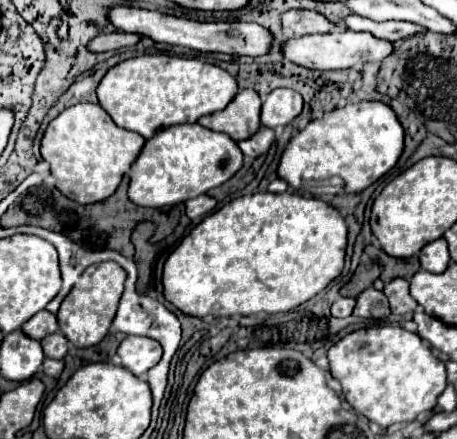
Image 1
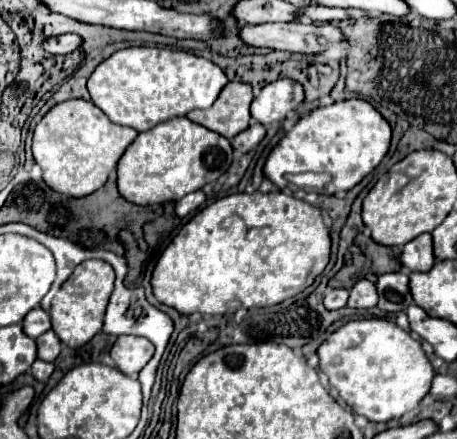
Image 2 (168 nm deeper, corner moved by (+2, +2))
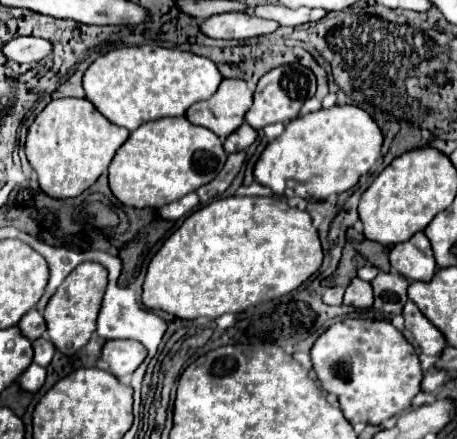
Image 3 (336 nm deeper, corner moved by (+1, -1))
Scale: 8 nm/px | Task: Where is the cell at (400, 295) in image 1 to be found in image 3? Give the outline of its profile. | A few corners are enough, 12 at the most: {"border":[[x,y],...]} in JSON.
{"border":[[397,270],[371,282],[377,312],[401,314],[409,280]]}

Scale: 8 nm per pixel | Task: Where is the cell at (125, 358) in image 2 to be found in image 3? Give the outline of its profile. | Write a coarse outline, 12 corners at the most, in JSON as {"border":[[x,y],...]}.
{"border":[[135,340],[105,342],[101,358],[117,378],[145,360]]}

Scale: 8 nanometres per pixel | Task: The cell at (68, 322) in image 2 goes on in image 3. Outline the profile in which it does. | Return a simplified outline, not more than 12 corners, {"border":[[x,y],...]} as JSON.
{"border":[[79,264],[45,308],[49,340],[75,354],[95,332],[105,266]]}

